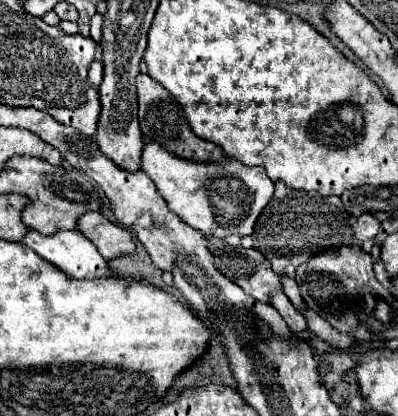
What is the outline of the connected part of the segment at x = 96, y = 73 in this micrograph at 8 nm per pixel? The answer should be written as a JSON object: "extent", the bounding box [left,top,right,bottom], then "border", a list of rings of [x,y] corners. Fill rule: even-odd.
{"extent":[89,48,103,86],"border":[[[97,48],[97,52],[95,52],[95,60],[91,62],[91,68],[89,68],[89,82],[91,82],[91,86],[99,86],[99,84],[101,84],[101,78],[103,78],[101,48]]]}

